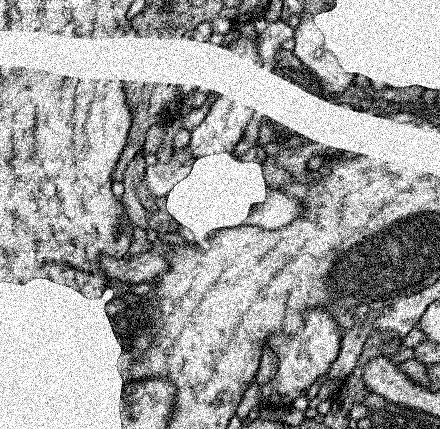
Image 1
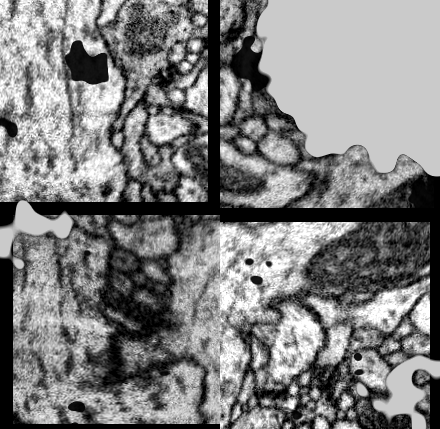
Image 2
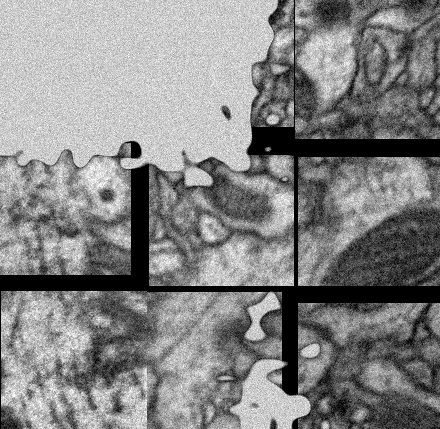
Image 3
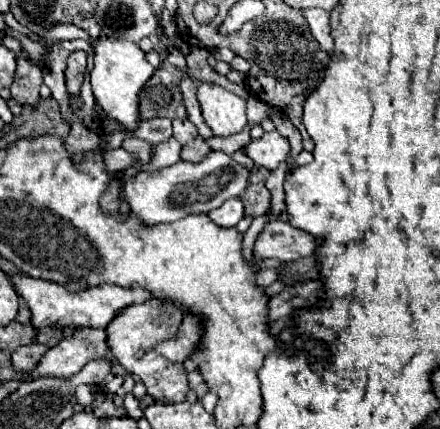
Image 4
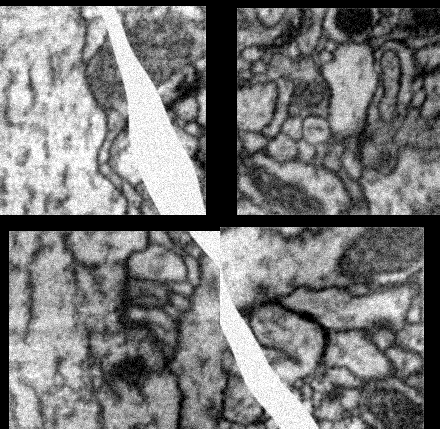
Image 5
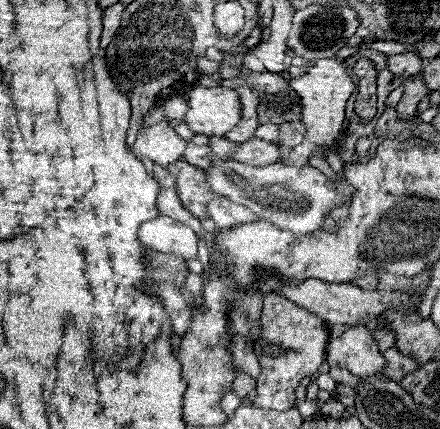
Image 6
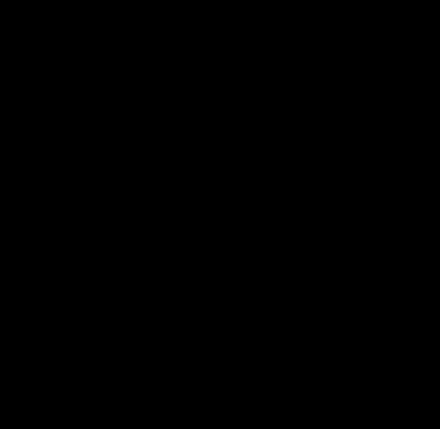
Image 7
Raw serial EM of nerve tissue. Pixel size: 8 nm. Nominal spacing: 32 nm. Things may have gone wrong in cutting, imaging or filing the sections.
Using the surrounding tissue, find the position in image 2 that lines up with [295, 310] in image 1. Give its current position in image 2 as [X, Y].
[271, 304]

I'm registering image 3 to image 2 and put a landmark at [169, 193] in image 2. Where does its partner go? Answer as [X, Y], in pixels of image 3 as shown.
[189, 228]

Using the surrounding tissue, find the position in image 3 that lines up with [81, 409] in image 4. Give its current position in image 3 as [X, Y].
[359, 427]

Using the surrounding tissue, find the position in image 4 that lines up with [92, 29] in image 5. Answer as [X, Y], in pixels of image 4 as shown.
[326, 21]

